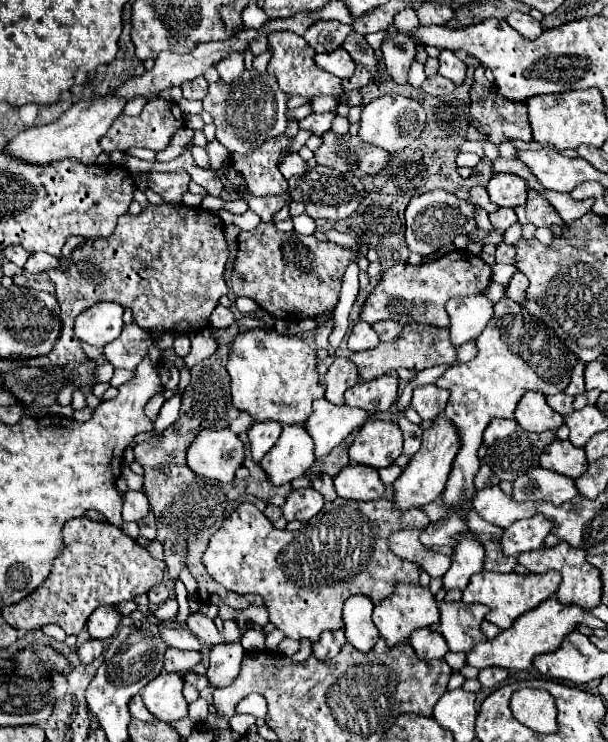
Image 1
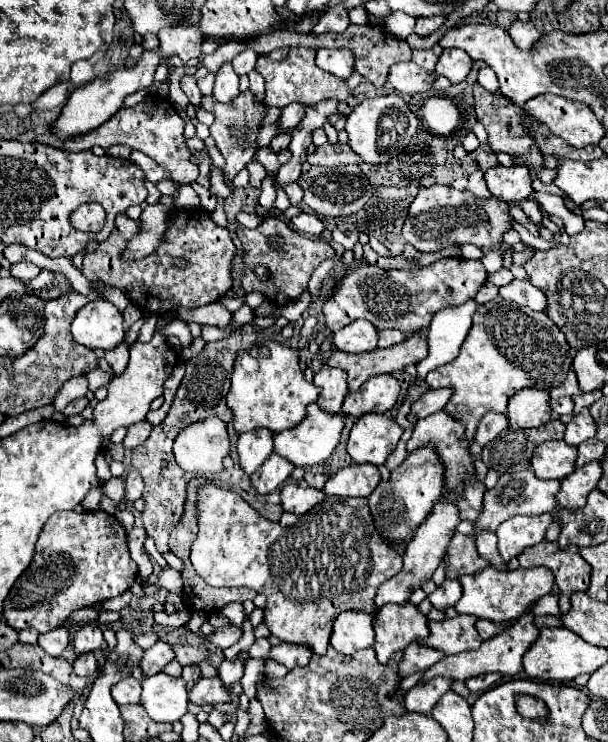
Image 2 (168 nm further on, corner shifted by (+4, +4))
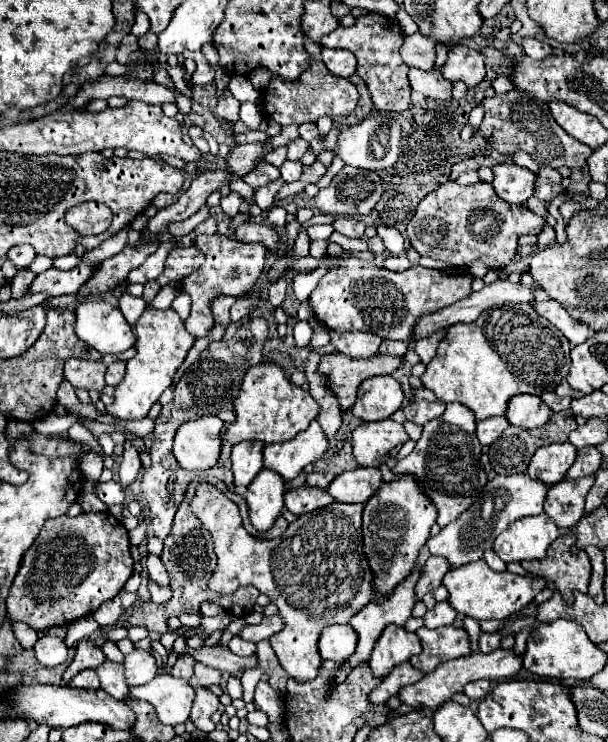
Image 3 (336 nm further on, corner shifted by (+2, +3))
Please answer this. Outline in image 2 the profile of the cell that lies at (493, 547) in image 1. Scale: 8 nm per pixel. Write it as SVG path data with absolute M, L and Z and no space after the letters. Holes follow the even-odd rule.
M455 533L445 557L449 561L447 577L461 577L467 573L479 573L479 569L485 569L491 565L487 559L483 559L479 555L477 545L475 545L475 537L463 535L463 533Z

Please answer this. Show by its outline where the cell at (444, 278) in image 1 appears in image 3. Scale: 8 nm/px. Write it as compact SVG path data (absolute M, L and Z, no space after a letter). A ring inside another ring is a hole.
M355 256L331 266L309 294L309 304L315 318L333 332L373 332L387 340L407 342L413 334L413 324L423 314L437 312L471 294L471 274L447 276L439 270L413 266L405 272L389 272L367 266Z

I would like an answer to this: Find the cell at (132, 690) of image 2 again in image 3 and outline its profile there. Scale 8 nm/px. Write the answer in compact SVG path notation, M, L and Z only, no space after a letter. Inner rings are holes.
M105 660L101 666L95 668L95 674L99 676L101 688L103 688L107 694L111 694L111 696L117 698L117 700L125 700L129 686L127 686L125 676L123 676L123 664Z

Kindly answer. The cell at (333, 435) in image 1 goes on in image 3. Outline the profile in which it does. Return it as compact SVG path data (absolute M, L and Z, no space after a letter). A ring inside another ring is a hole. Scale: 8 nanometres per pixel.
M313 420L305 432L299 432L293 440L281 444L269 444L263 448L263 468L277 472L285 482L299 476L307 466L323 458L329 442Z

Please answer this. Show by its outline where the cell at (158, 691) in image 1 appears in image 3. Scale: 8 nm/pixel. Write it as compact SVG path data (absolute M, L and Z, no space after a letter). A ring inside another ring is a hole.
M163 674L163 676L155 676L149 684L129 688L127 698L149 700L155 706L157 718L163 724L177 726L189 720L195 688L187 680L173 678L171 674Z

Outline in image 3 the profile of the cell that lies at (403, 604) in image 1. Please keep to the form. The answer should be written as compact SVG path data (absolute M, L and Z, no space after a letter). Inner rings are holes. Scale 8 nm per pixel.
M389 626L377 640L369 658L369 668L375 678L385 678L397 664L407 662L413 654L421 652L419 638L399 626Z

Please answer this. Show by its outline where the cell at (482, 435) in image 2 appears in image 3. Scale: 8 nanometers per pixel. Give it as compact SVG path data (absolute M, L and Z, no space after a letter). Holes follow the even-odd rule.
M493 416L493 418L487 418L487 420L479 420L477 422L477 438L479 442L485 446L485 444L491 444L497 440L497 436L509 426L507 418L505 416Z

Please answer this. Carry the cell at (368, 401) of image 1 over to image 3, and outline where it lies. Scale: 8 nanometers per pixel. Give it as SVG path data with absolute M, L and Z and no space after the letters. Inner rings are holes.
M393 376L367 378L359 390L353 404L353 414L367 422L377 422L389 418L395 410L401 408L403 390Z

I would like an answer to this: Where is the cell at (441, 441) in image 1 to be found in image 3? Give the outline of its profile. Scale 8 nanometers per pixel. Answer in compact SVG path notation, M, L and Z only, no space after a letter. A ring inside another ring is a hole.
M399 476L383 484L365 504L363 510L363 552L373 568L375 600L387 598L415 568L419 550L429 538L429 530L437 520L437 510L421 492L413 476Z

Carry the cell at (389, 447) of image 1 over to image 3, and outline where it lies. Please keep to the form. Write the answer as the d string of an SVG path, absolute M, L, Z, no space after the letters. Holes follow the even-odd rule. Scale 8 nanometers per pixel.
M391 418L363 422L353 432L353 456L359 466L379 466L391 452L409 440L405 428Z

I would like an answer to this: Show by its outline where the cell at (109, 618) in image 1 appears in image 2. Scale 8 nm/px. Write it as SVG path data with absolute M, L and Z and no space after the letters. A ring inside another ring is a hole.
M85 623L77 629L73 637L73 645L77 653L87 653L87 651L99 651L107 649L107 641L103 637L103 631L95 623Z

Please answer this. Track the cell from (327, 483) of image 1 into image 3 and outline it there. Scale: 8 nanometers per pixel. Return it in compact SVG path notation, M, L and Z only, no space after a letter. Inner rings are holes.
M311 472L311 474L307 474L307 486L327 488L331 480L333 480L333 476L331 476L331 474L319 474L319 472Z

